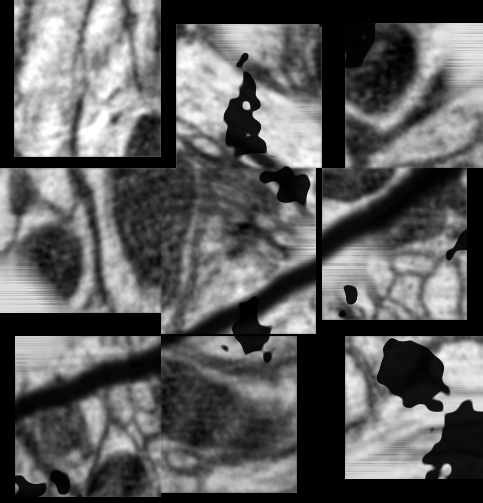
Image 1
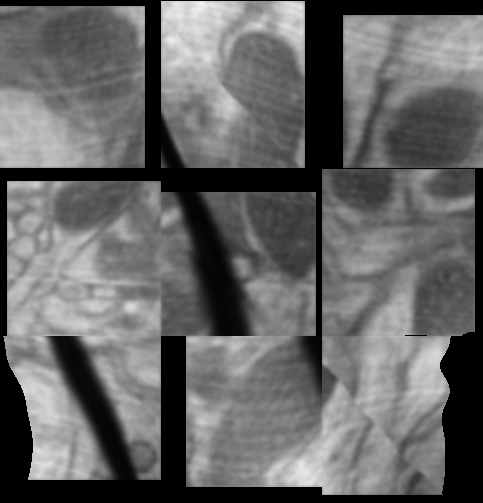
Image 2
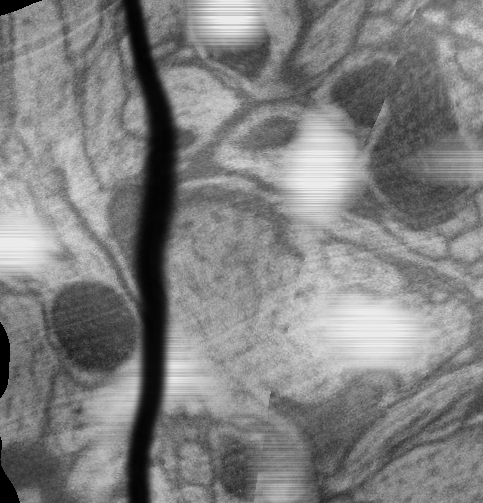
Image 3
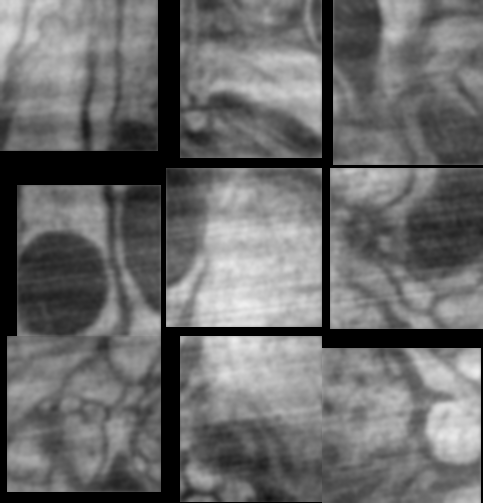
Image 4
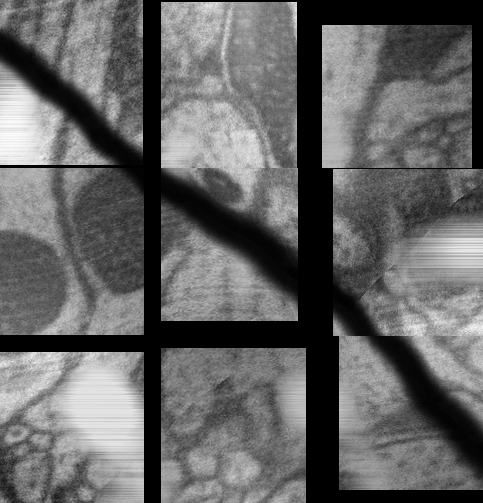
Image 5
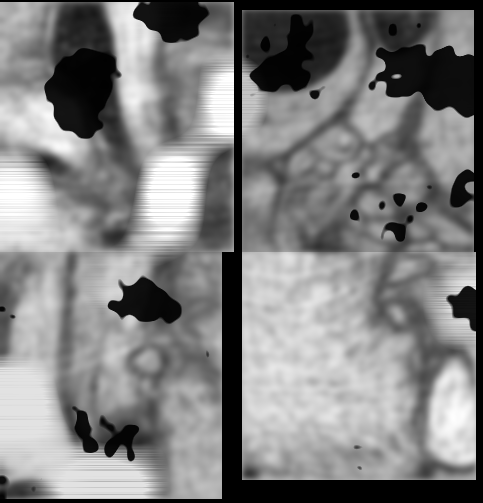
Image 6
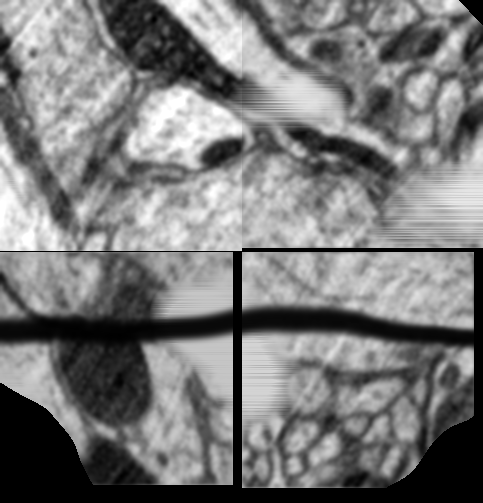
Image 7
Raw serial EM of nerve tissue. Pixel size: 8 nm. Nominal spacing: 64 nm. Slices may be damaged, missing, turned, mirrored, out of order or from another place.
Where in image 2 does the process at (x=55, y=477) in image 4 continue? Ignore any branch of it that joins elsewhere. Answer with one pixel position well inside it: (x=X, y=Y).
(x=148, y=195)

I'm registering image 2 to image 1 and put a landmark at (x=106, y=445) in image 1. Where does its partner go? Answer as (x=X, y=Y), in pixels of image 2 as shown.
(x=83, y=237)

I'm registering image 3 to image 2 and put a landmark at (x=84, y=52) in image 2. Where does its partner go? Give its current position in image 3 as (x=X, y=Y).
(x=273, y=437)

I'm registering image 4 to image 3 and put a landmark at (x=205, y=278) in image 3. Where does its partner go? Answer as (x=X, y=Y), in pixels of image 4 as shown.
(x=257, y=261)

